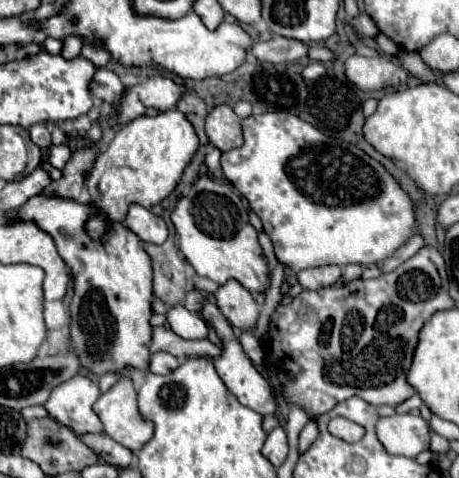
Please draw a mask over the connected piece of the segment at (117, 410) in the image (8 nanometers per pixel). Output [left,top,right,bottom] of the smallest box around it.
[94,377,152,453]

